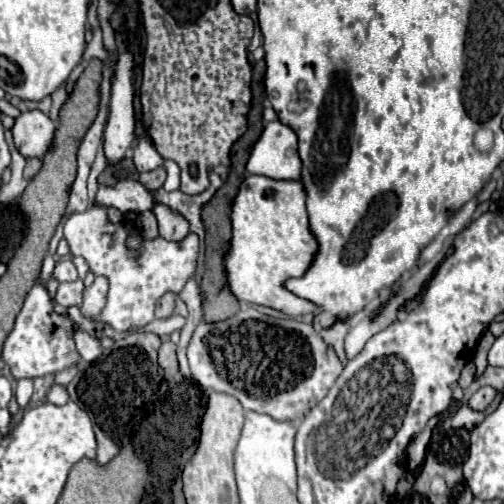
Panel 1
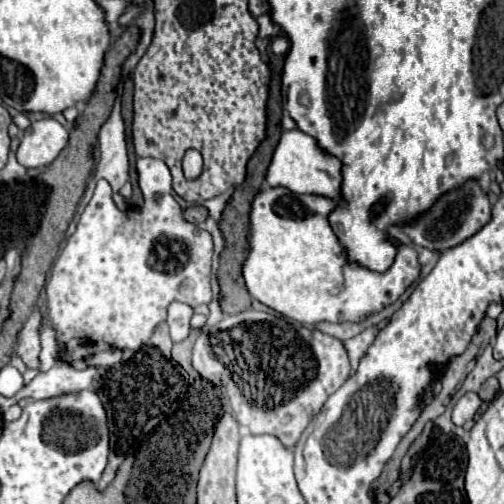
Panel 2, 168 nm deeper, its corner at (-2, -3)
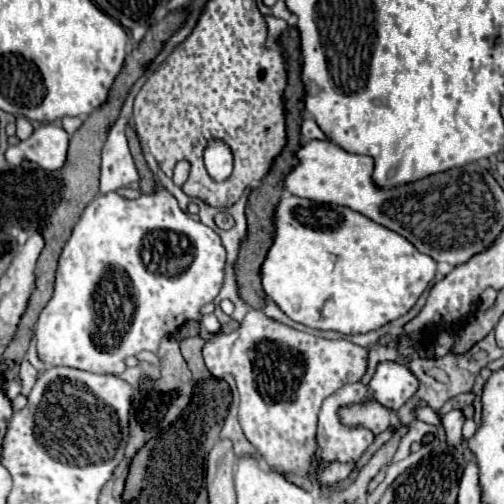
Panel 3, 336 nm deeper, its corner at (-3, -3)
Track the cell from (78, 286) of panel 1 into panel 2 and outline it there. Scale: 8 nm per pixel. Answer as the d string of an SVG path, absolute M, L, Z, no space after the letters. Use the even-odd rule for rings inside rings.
M151 157L138 158L136 161L136 168L138 173L138 183L145 197L145 205L143 207L127 210L126 213L119 211L111 199L111 189L103 189L103 181L97 181L97 189L101 189L101 195L95 193L93 199L89 201L89 205L85 207L85 211L81 213L81 219L77 223L77 229L75 233L69 237L67 245L61 249L55 265L53 265L53 271L51 271L51 279L49 279L49 285L47 285L47 313L59 333L57 337L57 343L61 345L61 355L65 361L71 361L71 359L85 359L87 355L93 353L93 345L101 345L101 347L115 347L115 349L137 349L141 347L153 333L153 329L167 317L167 307L171 301L181 301L181 303L187 303L191 307L195 305L201 305L201 303L209 303L211 299L211 285L209 285L209 273L211 273L211 255L213 255L213 241L211 241L211 235L203 229L199 229L197 225L193 223L187 223L183 221L183 209L177 205L177 201L171 197L171 173L169 173L169 167L161 161L161 159L153 159ZM155 195L159 195L159 199L155 199ZM155 245L161 245L161 259L155 251ZM71 331L75 331L77 337L85 339L85 341L77 341L75 345L69 345L65 347L65 341L63 337L65 335L71 335Z

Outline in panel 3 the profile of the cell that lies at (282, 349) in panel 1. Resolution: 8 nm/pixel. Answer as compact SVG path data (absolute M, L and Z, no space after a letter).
M250 309L244 321L240 323L238 331L212 337L206 343L202 353L204 353L206 367L214 377L222 377L224 373L234 375L240 391L240 411L238 411L240 427L246 439L256 447L256 451L266 459L270 467L280 467L286 473L294 473L296 469L302 469L320 487L332 487L350 477L350 473L354 471L354 463L342 465L338 461L322 463L320 459L314 459L318 447L316 445L318 411L322 401L328 395L338 391L342 385L356 383L364 377L368 369L368 349L358 347L346 339L328 341L322 337L296 331L284 323L266 317L262 311Z

